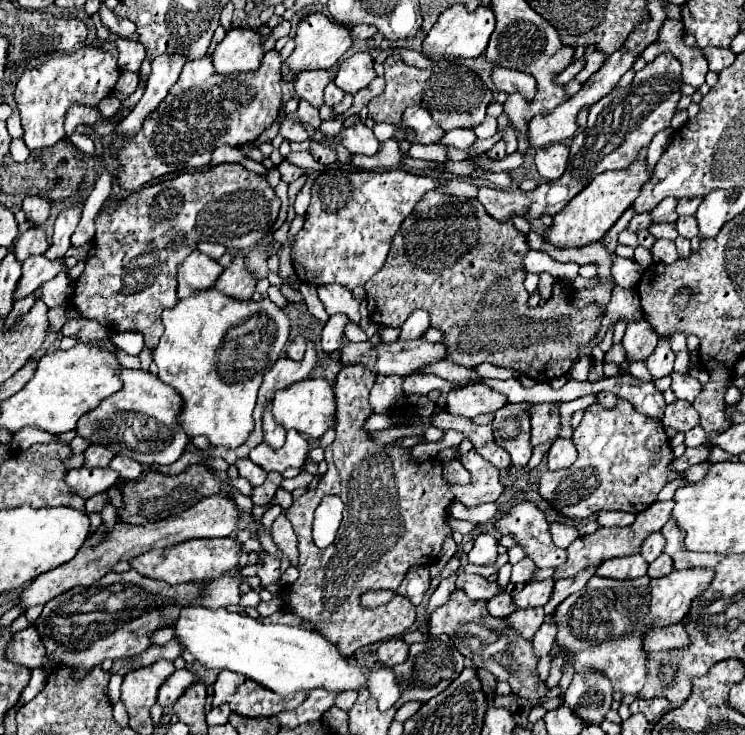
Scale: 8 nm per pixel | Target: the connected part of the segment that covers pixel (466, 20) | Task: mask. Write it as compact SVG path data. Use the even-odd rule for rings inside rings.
M456 4L456 6L448 8L446 12L440 14L438 22L428 32L422 48L426 54L448 54L448 56L476 58L488 46L490 34L494 32L494 26L496 26L496 18L494 18L494 12L490 6L480 4L474 12L468 12L462 4Z

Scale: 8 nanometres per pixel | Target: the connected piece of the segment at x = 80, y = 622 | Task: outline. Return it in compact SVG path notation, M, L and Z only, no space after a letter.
M232 568L232 572L224 572L220 580L208 584L170 586L162 580L144 578L136 570L110 572L106 574L106 586L96 582L88 588L72 588L72 592L50 600L40 616L38 632L42 632L42 640L46 640L48 656L64 666L74 666L74 676L82 678L106 658L118 660L122 656L142 654L152 644L148 636L168 624L176 624L176 616L180 616L180 608L184 606L224 608L236 604L238 578L240 568Z

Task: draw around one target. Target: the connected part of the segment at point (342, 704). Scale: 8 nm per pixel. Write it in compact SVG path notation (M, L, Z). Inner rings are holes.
M342 692L342 694L336 696L334 706L342 708L342 710L350 710L352 704L354 704L354 700L356 700L356 696L358 696L358 692Z

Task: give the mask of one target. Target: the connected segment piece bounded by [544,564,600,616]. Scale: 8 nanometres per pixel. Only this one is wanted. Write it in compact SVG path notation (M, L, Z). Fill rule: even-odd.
M592 564L592 568L584 568L584 572L580 572L580 576L574 576L574 578L568 578L568 580L556 580L556 586L554 586L554 594L550 598L550 602L544 606L546 614L554 614L554 610L558 608L560 602L564 602L570 594L582 590L586 586L586 582L596 574L596 568L600 564Z

